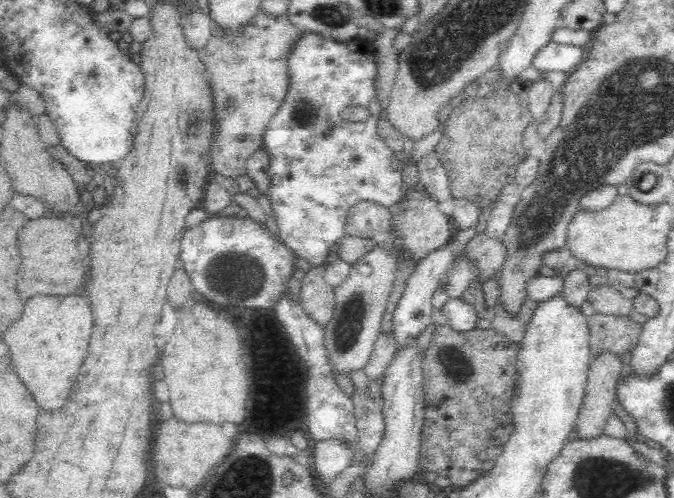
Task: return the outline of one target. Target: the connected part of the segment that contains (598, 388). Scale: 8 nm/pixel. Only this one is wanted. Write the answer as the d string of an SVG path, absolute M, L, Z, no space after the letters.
M602 353L591 361L583 404L575 426L578 440L592 441L604 435L604 425L615 400L622 360L614 353Z

